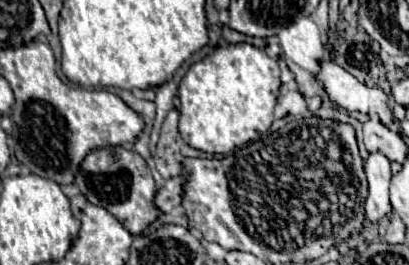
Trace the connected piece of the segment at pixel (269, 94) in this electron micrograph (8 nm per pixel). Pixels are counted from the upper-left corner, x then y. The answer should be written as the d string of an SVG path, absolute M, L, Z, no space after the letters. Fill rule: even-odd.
M238 43L212 51L206 59L194 63L180 81L178 97L180 97L182 139L194 149L223 155L259 140L258 135L267 132L274 121L274 105L278 89L280 89L280 67L262 49L248 43Z

